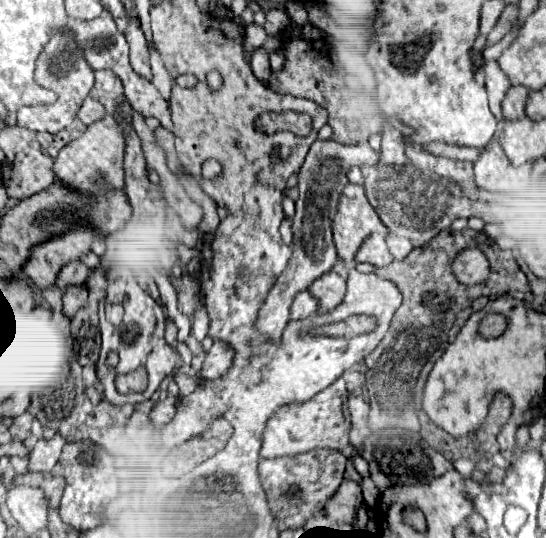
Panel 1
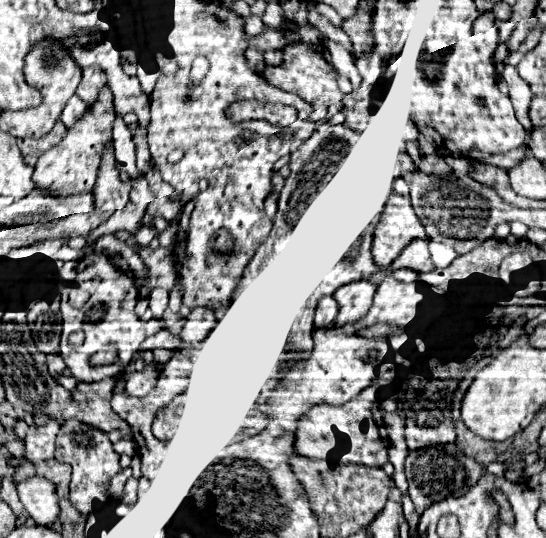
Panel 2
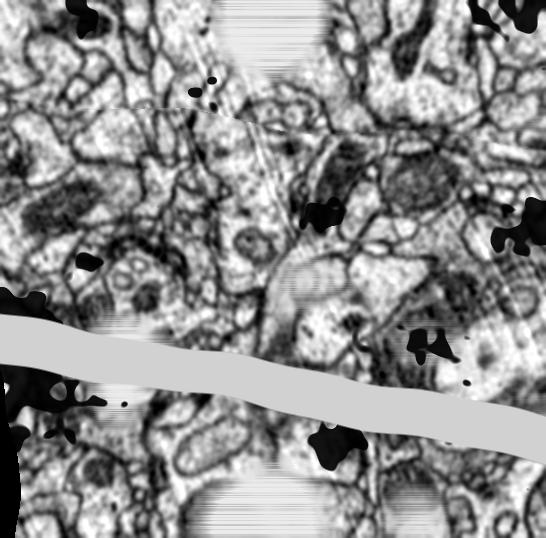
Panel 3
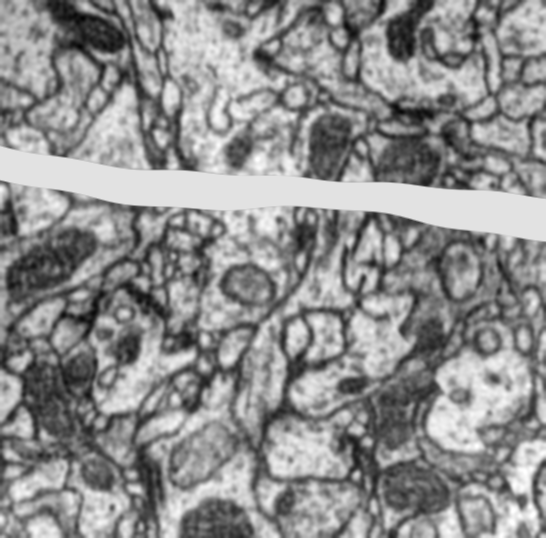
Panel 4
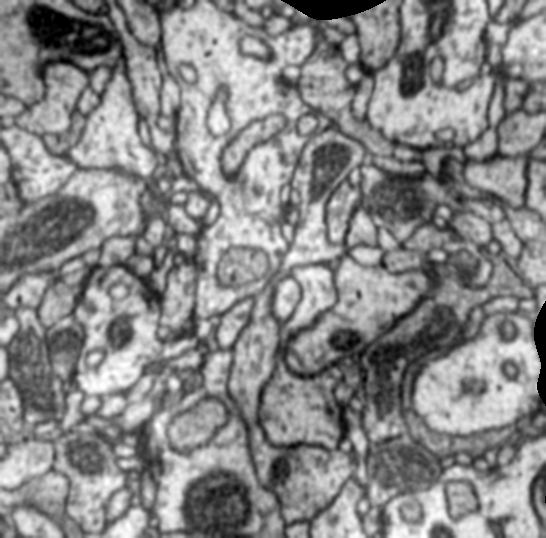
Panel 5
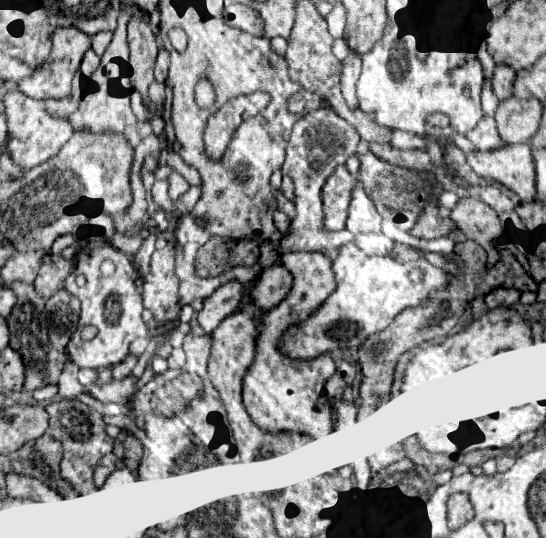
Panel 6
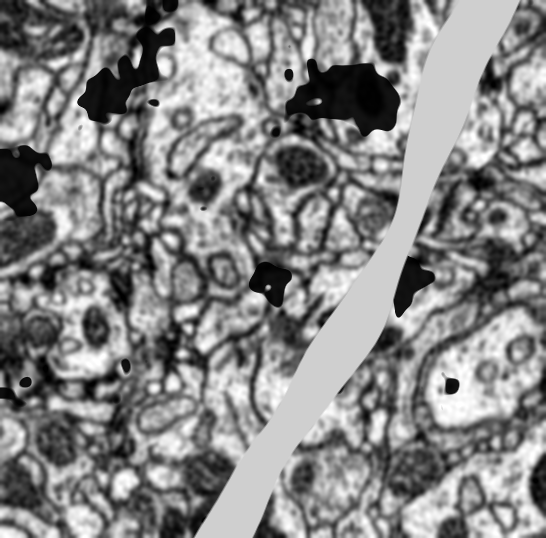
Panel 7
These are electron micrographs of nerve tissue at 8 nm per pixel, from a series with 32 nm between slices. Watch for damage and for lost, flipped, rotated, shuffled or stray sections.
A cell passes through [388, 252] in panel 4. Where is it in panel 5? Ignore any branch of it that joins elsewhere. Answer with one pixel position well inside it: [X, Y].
[386, 239]

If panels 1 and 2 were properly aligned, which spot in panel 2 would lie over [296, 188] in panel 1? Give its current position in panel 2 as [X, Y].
[289, 164]

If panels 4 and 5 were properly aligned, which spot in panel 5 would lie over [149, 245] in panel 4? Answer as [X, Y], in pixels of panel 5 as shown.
[151, 225]

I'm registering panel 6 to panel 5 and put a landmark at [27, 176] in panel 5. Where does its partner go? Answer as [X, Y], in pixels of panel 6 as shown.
[20, 145]

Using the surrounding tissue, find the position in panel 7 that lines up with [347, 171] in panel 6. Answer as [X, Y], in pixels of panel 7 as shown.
[328, 197]

